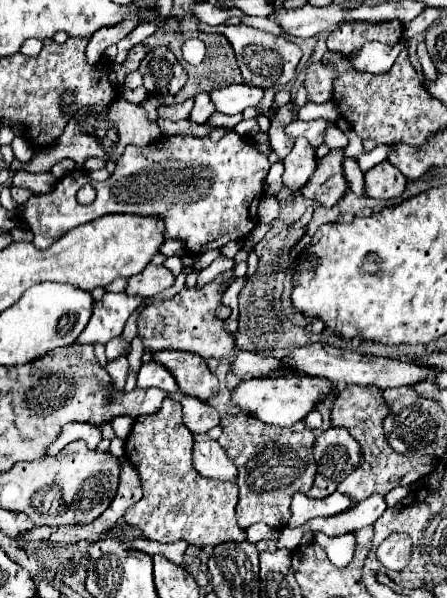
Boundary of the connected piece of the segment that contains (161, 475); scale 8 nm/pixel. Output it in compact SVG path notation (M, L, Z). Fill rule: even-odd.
M165 398L161 410L151 416L139 416L131 428L131 434L125 440L125 454L129 462L137 468L143 482L143 498L125 512L121 518L123 524L139 528L149 540L155 542L177 542L187 540L199 548L217 546L227 540L243 542L245 532L235 522L235 502L237 502L237 484L235 482L211 482L199 476L191 462L193 452L193 434L185 428L181 420L181 404L173 398Z

